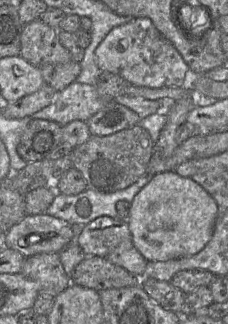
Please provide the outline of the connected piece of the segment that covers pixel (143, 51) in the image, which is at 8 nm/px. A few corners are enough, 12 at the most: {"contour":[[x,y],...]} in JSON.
{"contour":[[148,18],[98,45],[101,72],[135,86],[189,84],[187,63]]}

